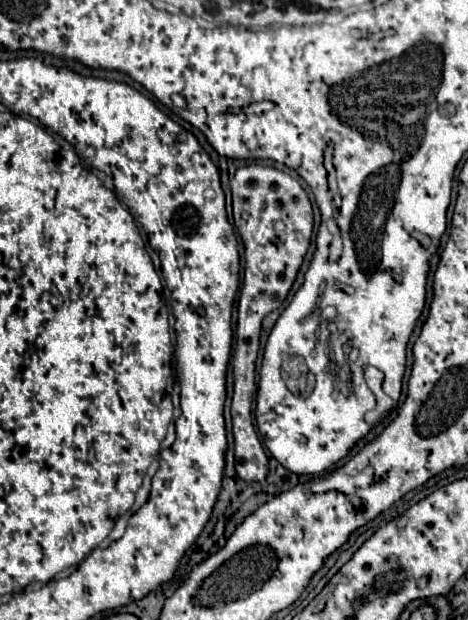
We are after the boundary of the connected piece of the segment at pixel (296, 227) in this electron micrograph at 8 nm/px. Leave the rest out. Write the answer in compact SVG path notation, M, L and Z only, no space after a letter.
M263 165L239 167L235 177L231 179L231 191L233 191L235 227L245 245L245 279L238 301L237 344L231 360L234 375L231 417L233 417L235 469L237 475L245 481L261 481L265 479L269 465L251 421L261 319L285 301L289 289L295 283L303 257L311 245L313 207L305 189L291 175L275 167Z

